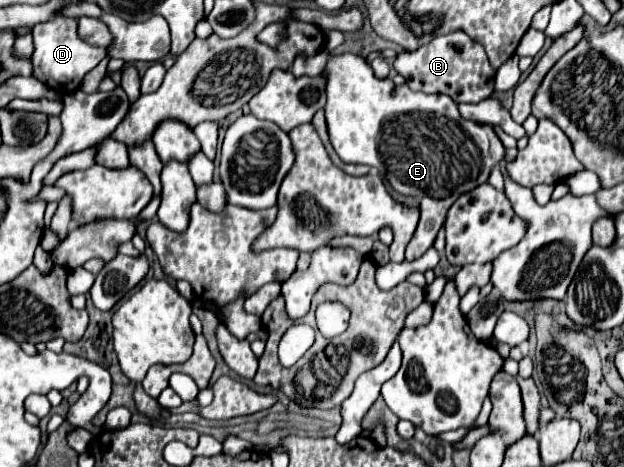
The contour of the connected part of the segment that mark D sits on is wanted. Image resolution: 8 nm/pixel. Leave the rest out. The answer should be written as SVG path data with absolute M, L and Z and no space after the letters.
M55 16L49 22L35 24L31 34L33 34L33 46L35 46L33 56L31 56L33 76L37 80L41 80L43 84L59 86L59 90L71 90L71 86L73 86L73 90L77 90L83 82L83 76L105 58L105 48L91 46L77 36L75 18Z

